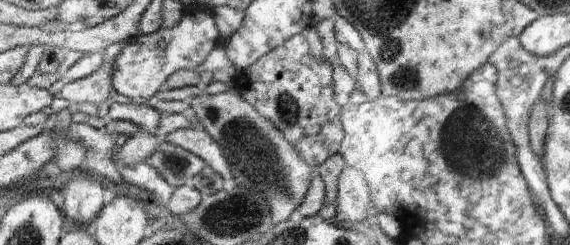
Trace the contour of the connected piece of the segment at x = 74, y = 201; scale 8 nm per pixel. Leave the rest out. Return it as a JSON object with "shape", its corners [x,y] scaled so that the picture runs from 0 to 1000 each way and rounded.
{"shape":[[[167,718],[137,722],[121,747],[118,776],[118,882],[146,914],[167,906],[184,841],[184,767]]]}

